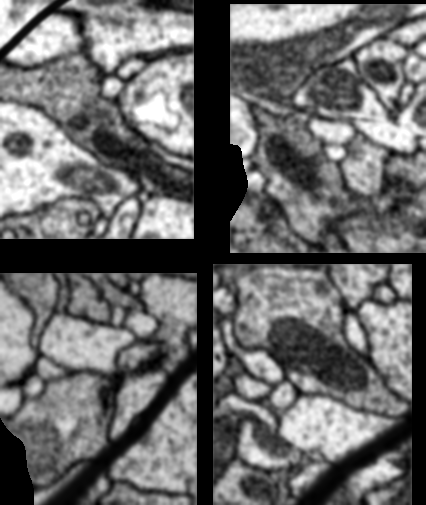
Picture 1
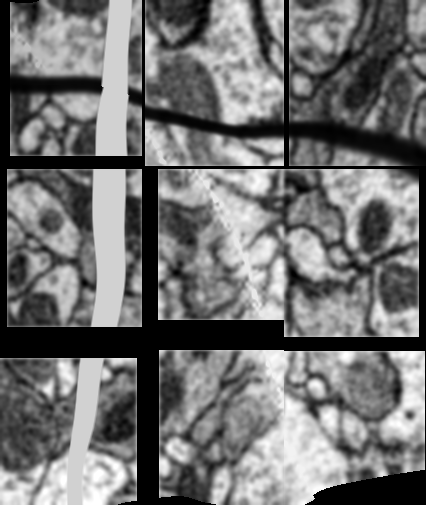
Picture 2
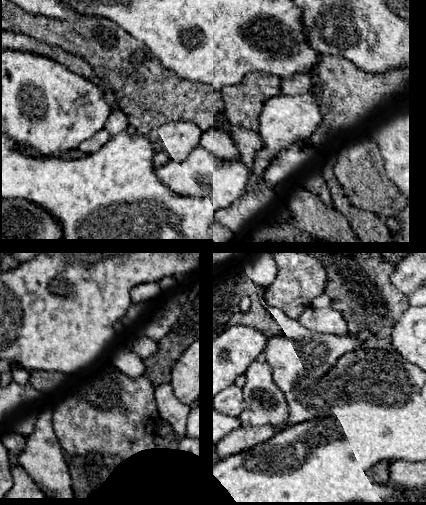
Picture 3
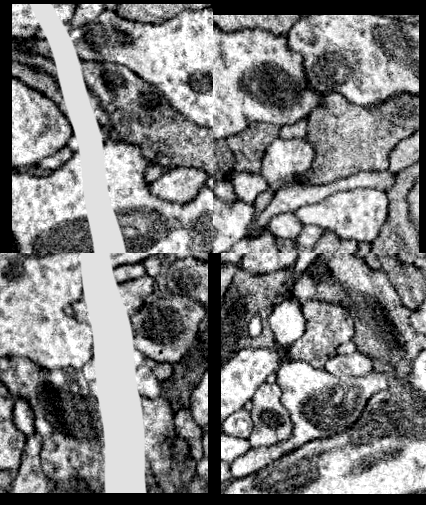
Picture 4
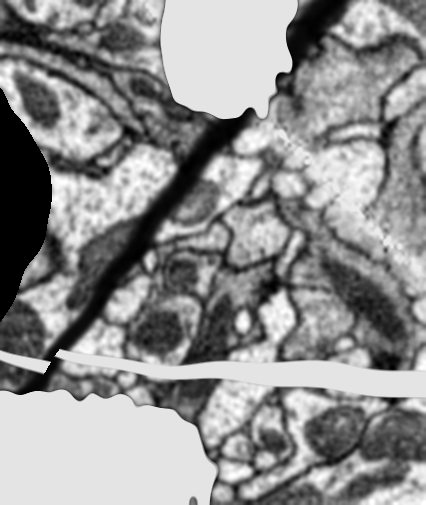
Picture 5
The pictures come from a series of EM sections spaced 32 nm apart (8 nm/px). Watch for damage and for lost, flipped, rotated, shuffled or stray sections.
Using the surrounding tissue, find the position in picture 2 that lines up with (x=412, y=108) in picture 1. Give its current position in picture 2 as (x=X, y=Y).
(x=47, y=237)

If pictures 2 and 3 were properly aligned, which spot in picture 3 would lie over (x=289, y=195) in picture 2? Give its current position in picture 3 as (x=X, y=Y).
(x=225, y=125)

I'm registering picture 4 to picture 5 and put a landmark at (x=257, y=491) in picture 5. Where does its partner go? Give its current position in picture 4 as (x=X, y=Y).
(x=252, y=467)

